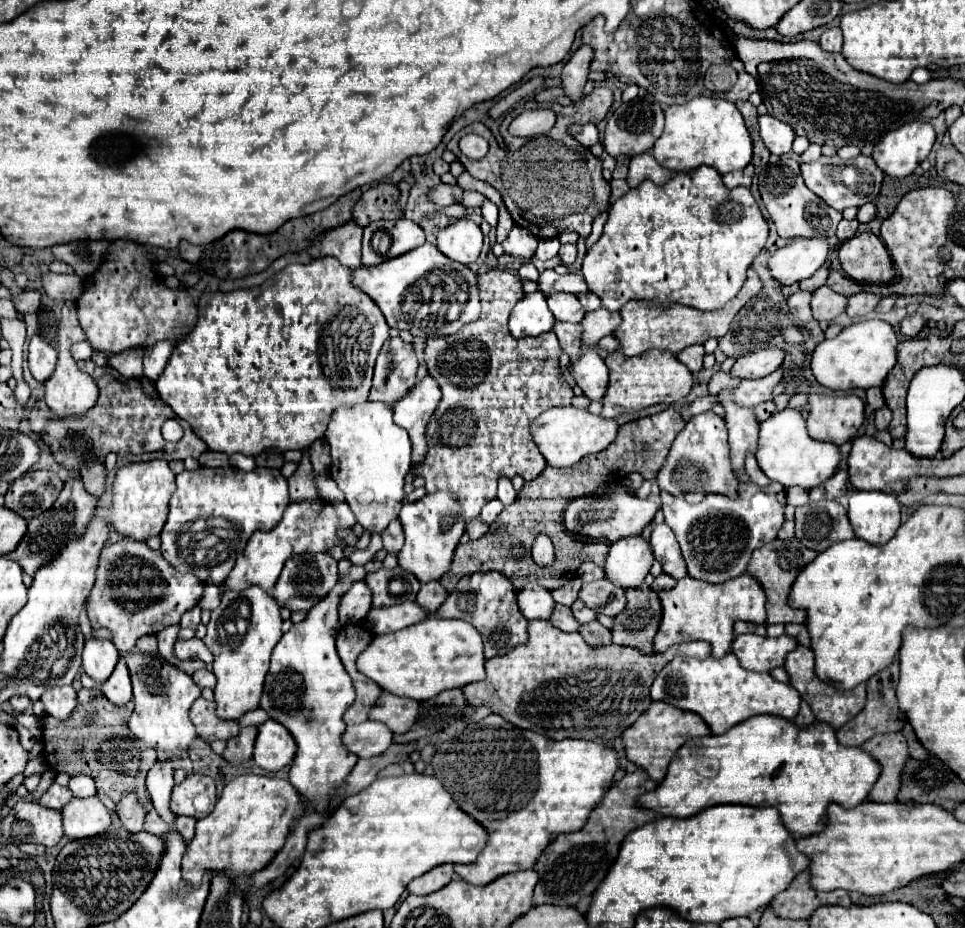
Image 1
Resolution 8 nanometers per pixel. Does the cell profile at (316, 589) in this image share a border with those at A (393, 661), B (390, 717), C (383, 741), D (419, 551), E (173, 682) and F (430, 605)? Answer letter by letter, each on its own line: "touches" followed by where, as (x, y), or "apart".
A: apart
B: apart
C: apart
D: apart
E: apart
F: apart

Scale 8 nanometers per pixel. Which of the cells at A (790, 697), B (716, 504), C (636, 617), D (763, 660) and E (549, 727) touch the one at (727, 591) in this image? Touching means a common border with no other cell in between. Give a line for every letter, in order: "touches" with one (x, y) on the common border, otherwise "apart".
A: touches (721, 656)
B: touches (713, 582)
C: touches (660, 622)
D: touches (731, 643)
E: touches (685, 642)

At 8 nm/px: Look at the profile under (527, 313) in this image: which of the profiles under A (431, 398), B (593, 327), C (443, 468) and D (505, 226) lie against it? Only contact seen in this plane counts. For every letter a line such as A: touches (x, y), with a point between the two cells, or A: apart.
A: apart
B: apart
C: touches (525, 336)
D: apart

